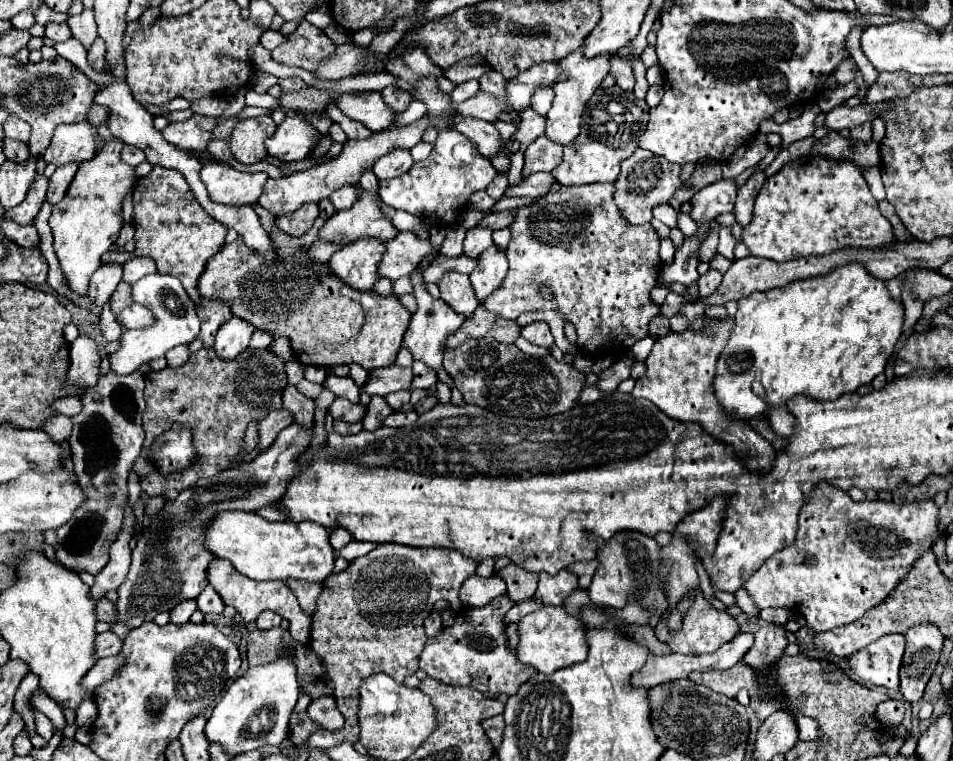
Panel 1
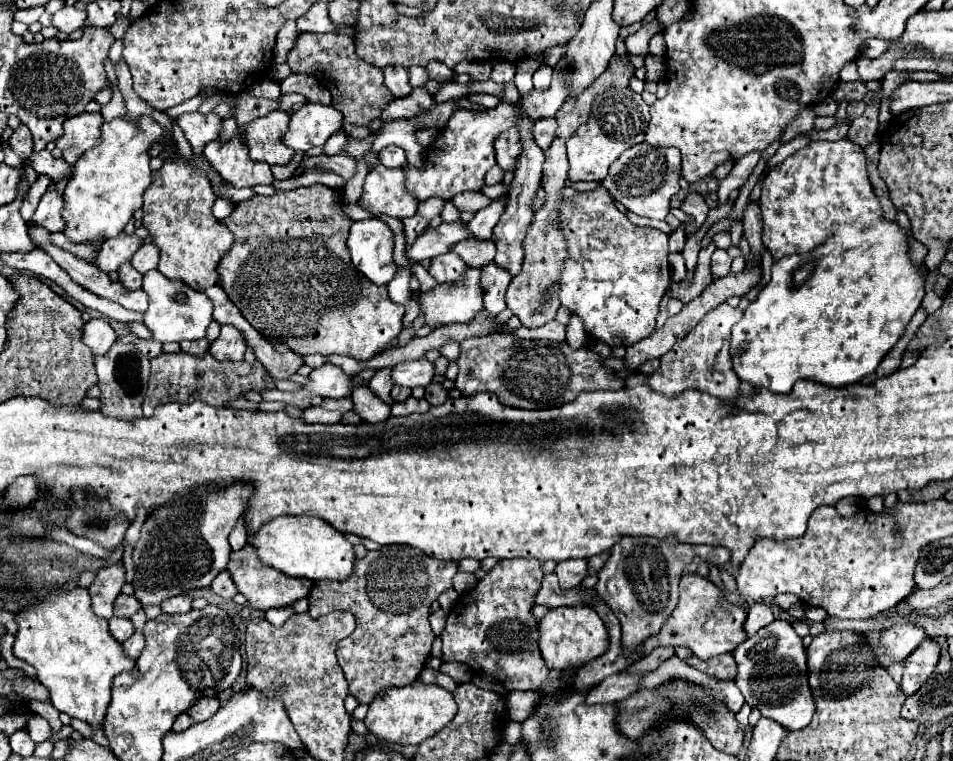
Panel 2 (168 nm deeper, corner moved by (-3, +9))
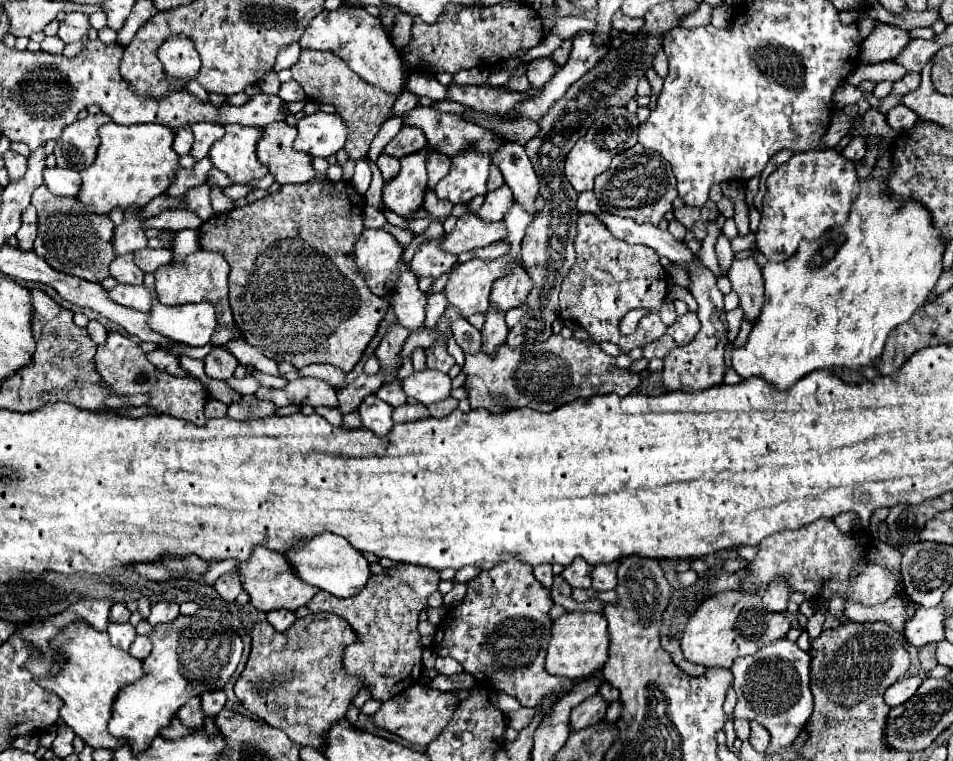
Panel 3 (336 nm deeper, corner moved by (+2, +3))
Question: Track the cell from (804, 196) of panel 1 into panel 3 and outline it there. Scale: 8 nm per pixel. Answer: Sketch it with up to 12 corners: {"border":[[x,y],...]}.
{"border":[[793,154],[767,178],[757,248],[771,262],[847,220],[857,166]]}

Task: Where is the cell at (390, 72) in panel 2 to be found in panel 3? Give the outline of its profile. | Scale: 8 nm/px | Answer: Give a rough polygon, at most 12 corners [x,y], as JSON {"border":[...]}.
{"border":[[363,6],[311,20],[299,46],[335,52],[365,82],[401,94],[399,52]]}

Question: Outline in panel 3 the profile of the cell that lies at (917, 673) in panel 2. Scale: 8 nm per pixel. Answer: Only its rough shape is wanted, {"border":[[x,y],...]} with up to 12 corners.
{"border":[[907,676],[885,692],[887,706],[907,702],[921,686],[921,676]]}

